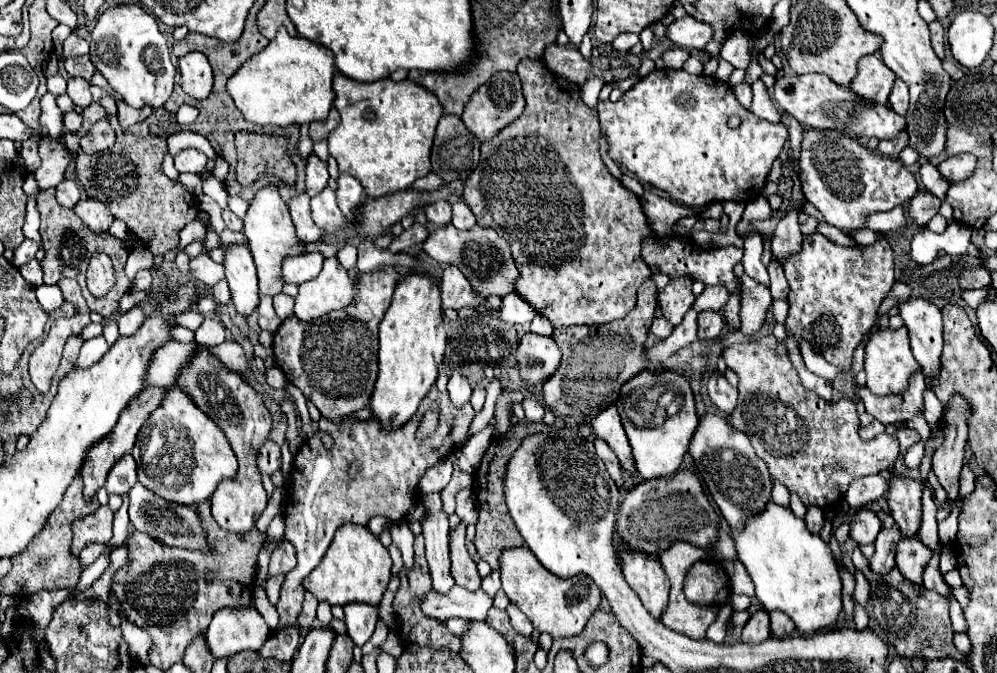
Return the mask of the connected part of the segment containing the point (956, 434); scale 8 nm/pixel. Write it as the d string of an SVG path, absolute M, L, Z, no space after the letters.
M951 400L947 412L947 432L943 444L931 458L931 470L939 484L945 488L947 498L955 504L959 496L959 472L963 466L963 448L967 442L967 404L963 400Z

